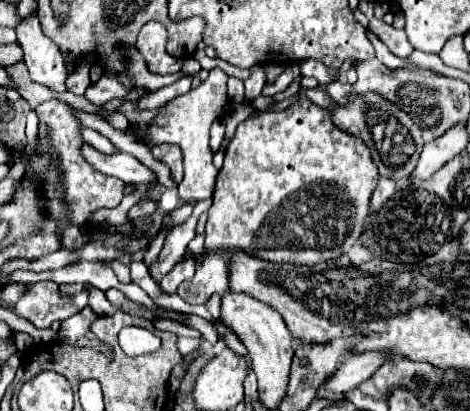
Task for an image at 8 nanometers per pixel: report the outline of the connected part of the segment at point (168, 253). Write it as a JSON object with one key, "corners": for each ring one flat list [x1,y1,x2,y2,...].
{"corners":[[198,202,194,206,189,219,183,224,174,227,167,234,161,254,159,254,159,260,157,260,157,266,153,266,149,270,155,282,159,283,163,276,183,258,183,254,187,252,189,242,196,236,196,225,205,209,206,205,203,202]]}

